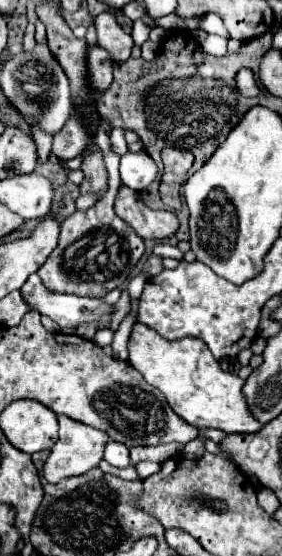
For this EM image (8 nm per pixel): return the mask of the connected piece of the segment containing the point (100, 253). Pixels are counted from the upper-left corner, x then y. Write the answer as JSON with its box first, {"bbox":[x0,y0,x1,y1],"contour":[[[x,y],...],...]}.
{"bbox":[38,122,144,298],"contour":[[[100,122],[96,134],[96,144],[104,152],[104,162],[110,176],[106,194],[92,208],[84,212],[74,212],[64,220],[56,250],[48,256],[46,264],[38,270],[44,284],[54,292],[76,292],[72,290],[72,286],[76,288],[76,282],[88,282],[88,298],[104,296],[110,290],[120,288],[128,280],[132,268],[144,254],[144,240],[114,212],[114,198],[122,182],[118,174],[120,158],[110,150],[110,130],[112,128],[106,122]]]}

